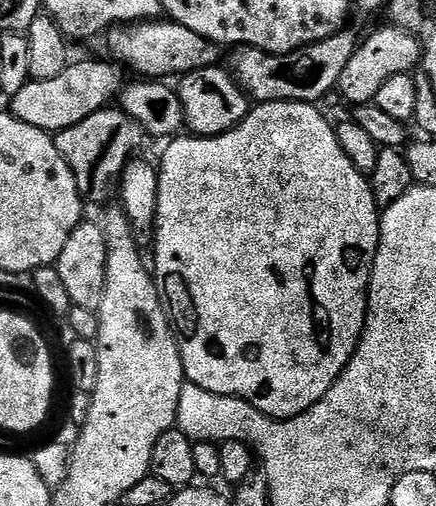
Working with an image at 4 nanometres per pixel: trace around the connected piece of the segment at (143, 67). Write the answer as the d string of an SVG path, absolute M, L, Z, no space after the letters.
M138 21L133 25L127 26L125 29L114 29L105 36L106 47L115 55L113 58L119 64L127 63L132 70L135 71L135 76L145 77L150 81L162 81L166 75L175 75L181 77L188 72L194 72L196 69L215 67L221 61L223 46L218 43L210 42L206 38L200 37L198 33L194 33L190 29L184 28L179 23L173 21Z

